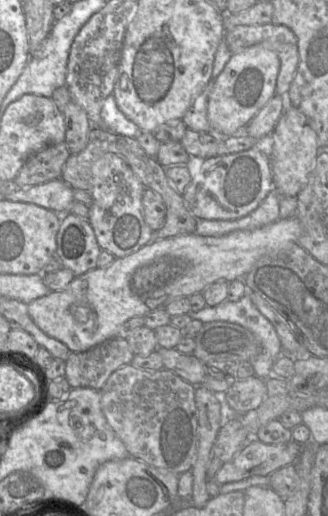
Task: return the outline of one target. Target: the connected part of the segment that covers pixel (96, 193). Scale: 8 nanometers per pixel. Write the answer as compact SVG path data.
M107 152L91 167L90 189L92 204L90 222L98 245L116 258L128 256L151 242L155 232L147 225L143 215L142 197L146 187L119 155Z

